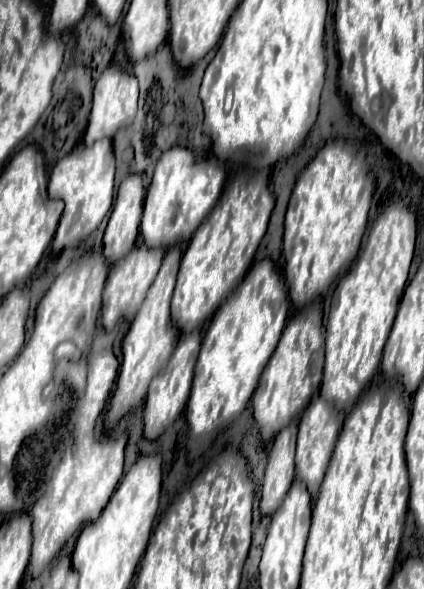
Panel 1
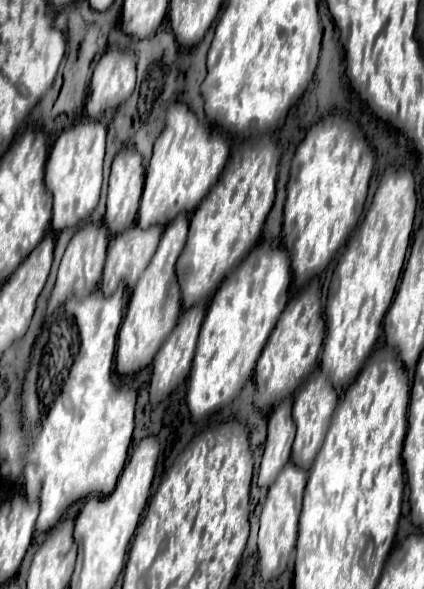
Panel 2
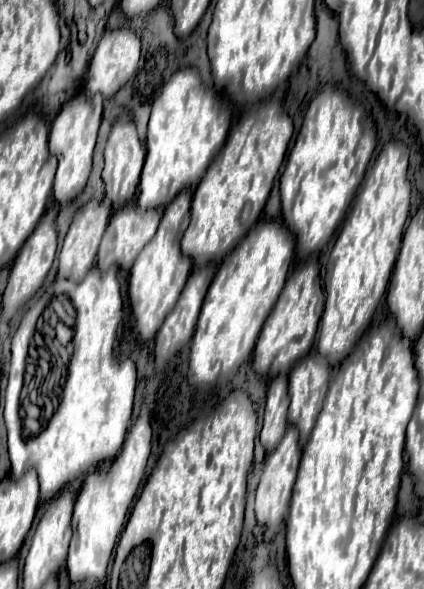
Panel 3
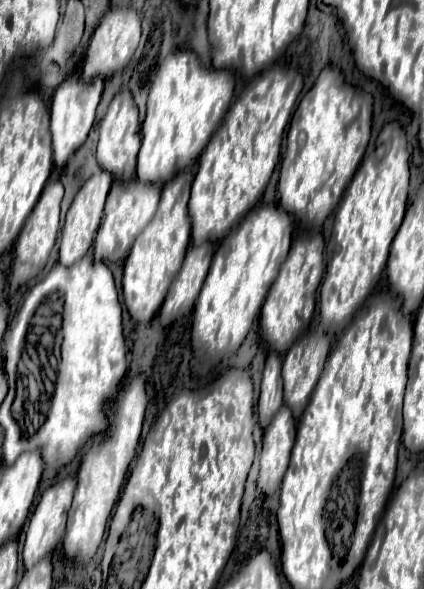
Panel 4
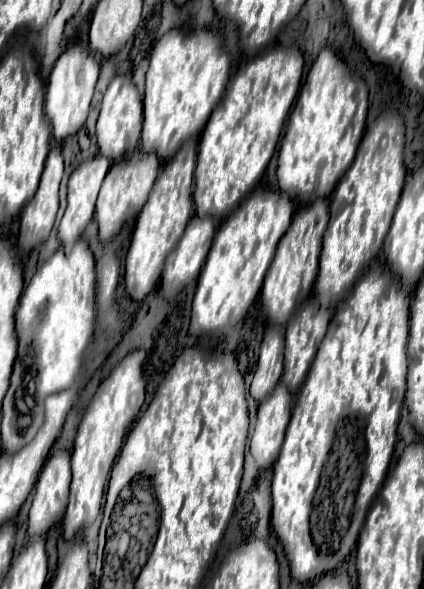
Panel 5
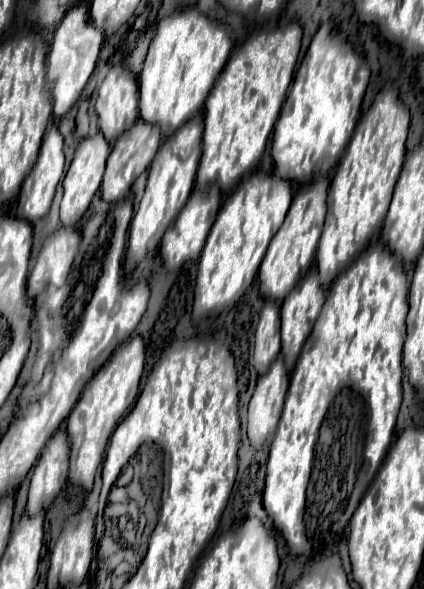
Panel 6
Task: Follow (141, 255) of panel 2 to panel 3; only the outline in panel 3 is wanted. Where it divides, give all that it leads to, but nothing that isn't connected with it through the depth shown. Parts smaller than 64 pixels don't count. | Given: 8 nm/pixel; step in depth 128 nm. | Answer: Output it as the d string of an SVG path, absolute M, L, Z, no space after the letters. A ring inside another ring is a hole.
M128 200L124 202L118 210L112 212L108 228L104 232L100 250L98 250L98 268L104 272L110 266L120 266L126 272L132 268L136 256L140 254L140 248L144 248L144 244L148 244L148 240L152 240L152 236L156 234L158 222L160 222L160 208L154 210L140 210L136 200Z

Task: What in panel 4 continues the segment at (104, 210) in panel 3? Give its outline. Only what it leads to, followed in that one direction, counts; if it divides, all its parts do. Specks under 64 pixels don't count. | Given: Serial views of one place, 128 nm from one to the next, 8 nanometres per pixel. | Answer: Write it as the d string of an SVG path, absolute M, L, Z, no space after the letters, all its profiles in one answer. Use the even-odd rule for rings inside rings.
M100 170L100 172L92 174L88 180L84 180L84 184L80 186L78 194L74 196L74 200L72 200L72 204L68 208L66 222L64 222L64 228L62 228L62 242L60 242L60 250L58 250L58 262L60 264L72 266L76 260L80 260L84 256L84 252L90 250L92 240L94 240L94 234L96 234L96 228L100 224L104 200L106 200L106 194L110 190L112 180L114 178L112 178L110 172Z

